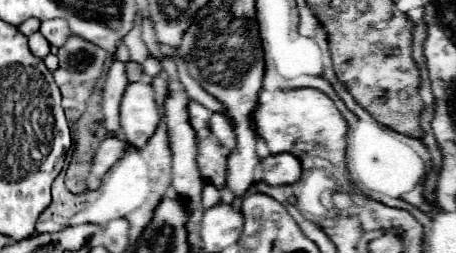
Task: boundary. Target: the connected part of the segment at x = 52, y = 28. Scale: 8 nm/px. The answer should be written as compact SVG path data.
M53 18L53 20L43 20L41 28L43 36L49 40L49 44L53 46L63 46L67 42L67 38L71 36L69 24L63 18Z

